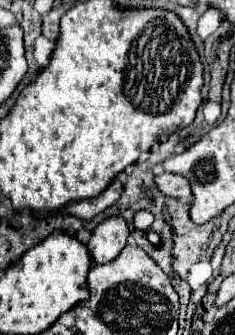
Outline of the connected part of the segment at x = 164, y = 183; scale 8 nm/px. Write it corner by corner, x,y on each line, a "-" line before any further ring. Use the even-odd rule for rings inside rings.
160,173
154,177
156,181
156,187
158,191
162,191
164,195
172,197
172,199
186,199
190,201
192,199
192,191
190,191
190,185
184,177
176,175
176,173

